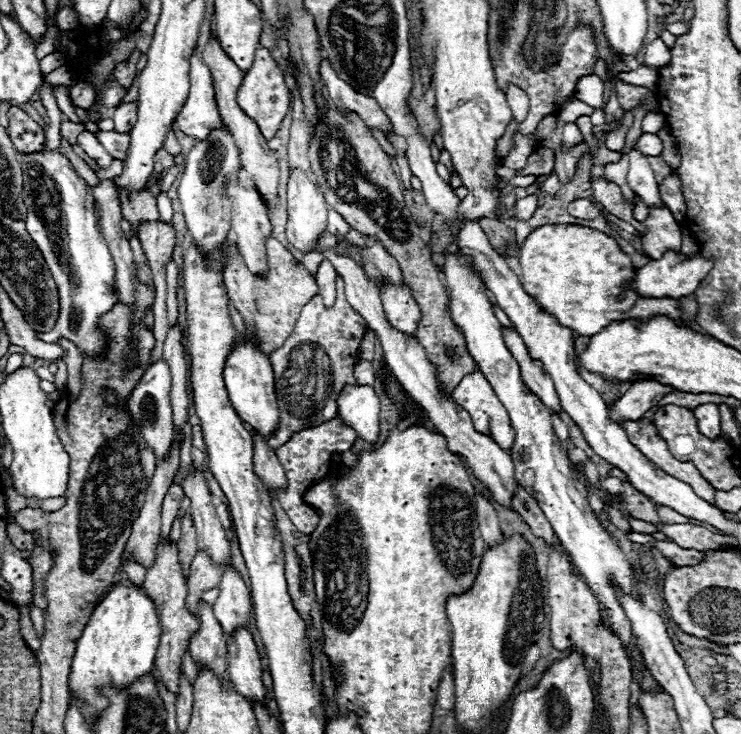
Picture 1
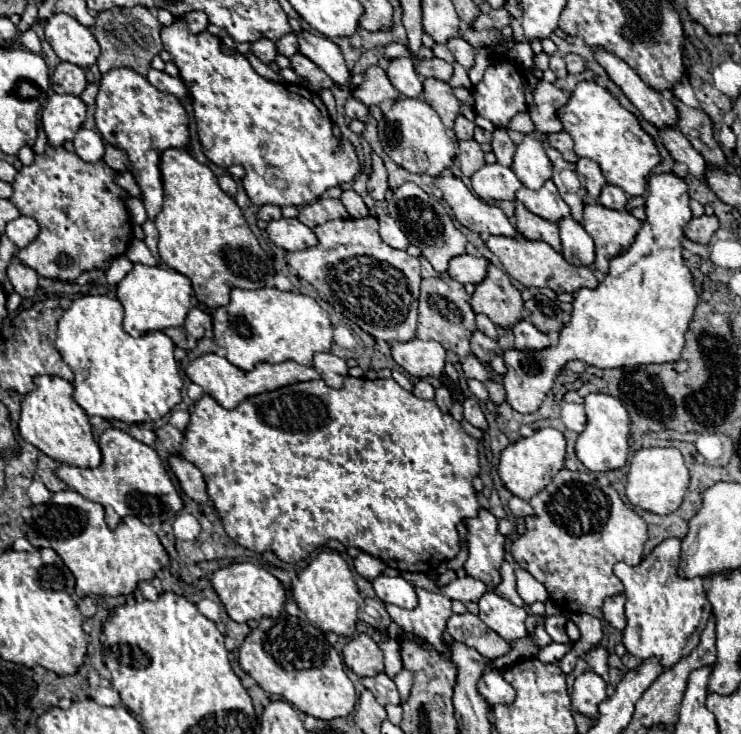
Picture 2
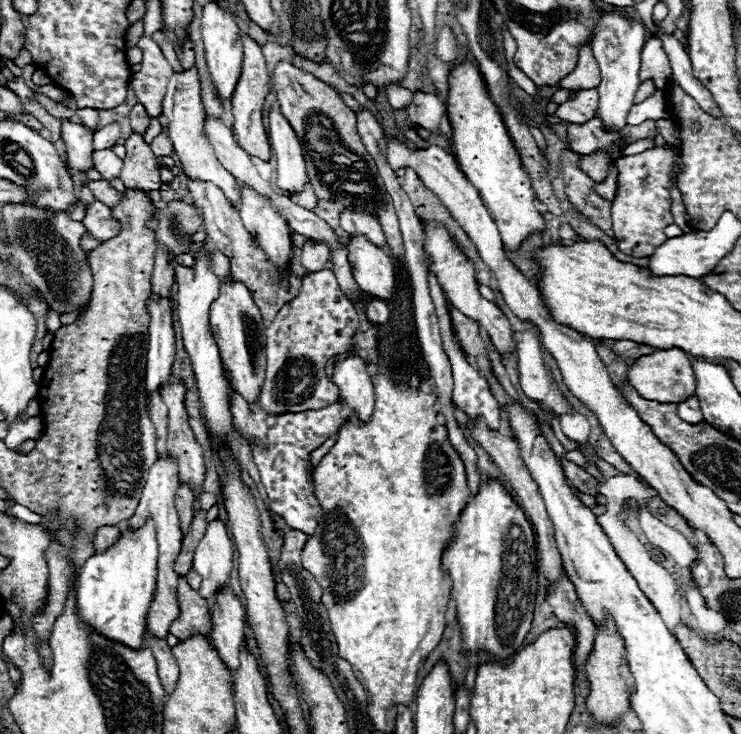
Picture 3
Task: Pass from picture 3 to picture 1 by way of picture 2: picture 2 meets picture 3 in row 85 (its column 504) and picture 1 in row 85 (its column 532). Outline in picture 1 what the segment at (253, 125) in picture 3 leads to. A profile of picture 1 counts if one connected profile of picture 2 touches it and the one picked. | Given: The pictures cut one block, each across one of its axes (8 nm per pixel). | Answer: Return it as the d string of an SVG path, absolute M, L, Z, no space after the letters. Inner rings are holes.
M258 48L256 56L254 56L254 64L252 68L246 72L244 82L238 90L238 102L240 108L252 118L256 120L256 124L260 126L260 132L264 134L264 138L272 140L274 134L278 132L288 108L290 108L290 90L284 82L284 74L282 68L278 66L278 62L272 58L268 48Z

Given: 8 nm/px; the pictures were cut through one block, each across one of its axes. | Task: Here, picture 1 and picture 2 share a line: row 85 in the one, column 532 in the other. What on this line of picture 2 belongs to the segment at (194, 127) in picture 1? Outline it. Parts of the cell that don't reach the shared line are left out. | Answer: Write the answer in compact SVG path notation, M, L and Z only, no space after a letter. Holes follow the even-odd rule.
M548 180L540 190L520 188L516 192L516 200L520 200L532 214L536 214L548 222L558 222L558 220L570 216L570 208L560 198L558 188L552 180Z

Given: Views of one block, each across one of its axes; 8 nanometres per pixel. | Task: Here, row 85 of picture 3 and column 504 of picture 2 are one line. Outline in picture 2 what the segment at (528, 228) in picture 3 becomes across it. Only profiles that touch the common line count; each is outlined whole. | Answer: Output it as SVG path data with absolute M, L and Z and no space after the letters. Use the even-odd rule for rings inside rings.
M542 428L542 430L536 430L532 436L520 438L518 442L514 442L514 444L510 444L502 450L498 474L500 474L502 482L506 484L506 488L514 496L528 502L548 482L552 482L552 476L558 470L564 468L564 456L566 456L566 438L564 438L564 434L556 428Z

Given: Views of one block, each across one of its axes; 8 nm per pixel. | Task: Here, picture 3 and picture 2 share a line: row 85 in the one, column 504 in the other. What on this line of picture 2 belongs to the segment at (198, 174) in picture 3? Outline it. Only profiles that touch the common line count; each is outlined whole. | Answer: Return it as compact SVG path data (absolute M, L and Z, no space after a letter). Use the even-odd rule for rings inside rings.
M486 164L478 172L474 172L472 188L482 200L514 200L516 190L522 182L510 168L500 164Z

